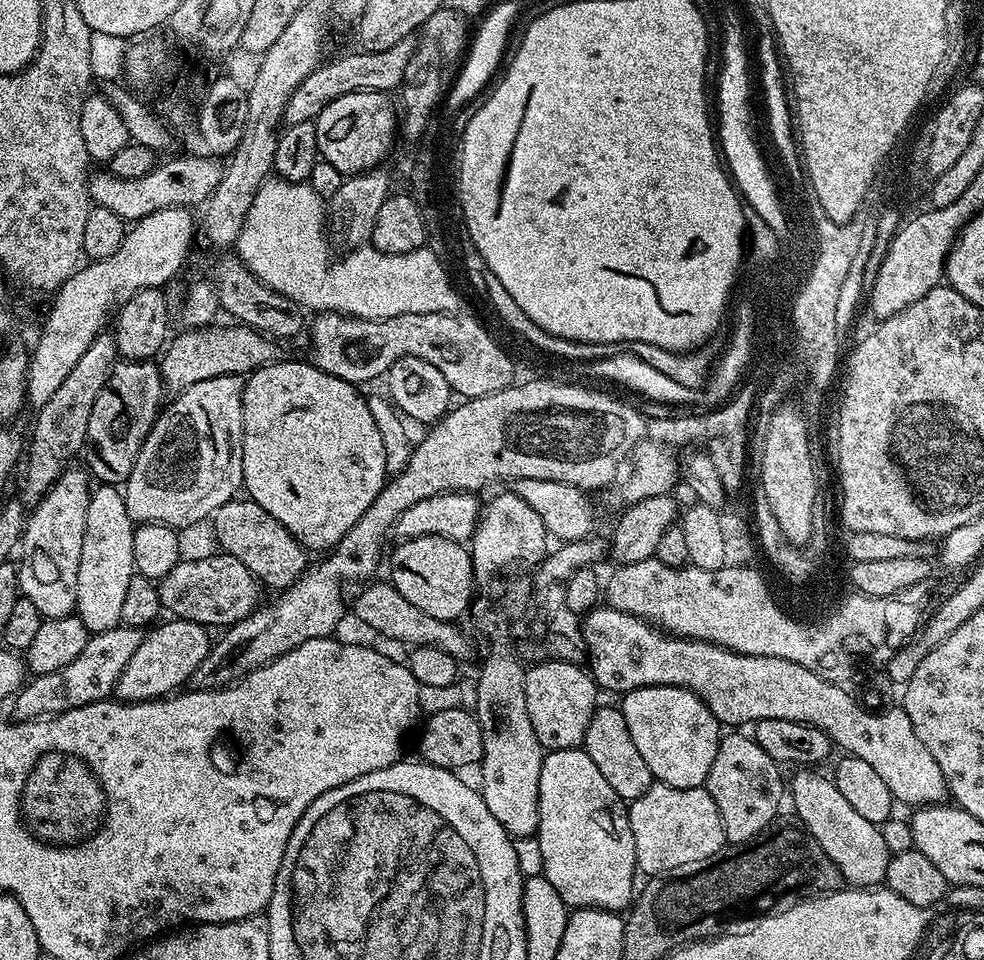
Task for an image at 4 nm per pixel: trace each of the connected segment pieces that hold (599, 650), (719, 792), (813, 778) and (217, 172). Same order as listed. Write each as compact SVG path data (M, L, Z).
M611 606L593 608L583 617L582 623L582 644L587 650L589 662L592 662L590 675L603 691L605 688L608 692L623 694L642 686L673 684L679 688L689 688L694 695L702 698L724 726L744 726L740 724L747 720L755 722L766 718L782 718L809 724L826 733L841 753L862 758L862 762L870 762L870 766L874 766L876 773L886 781L886 786L890 786L893 801L900 803L901 800L904 804L912 804L911 806L927 806L943 804L949 799L946 778L938 767L938 762L934 762L934 754L930 754L930 750L926 750L925 744L919 740L918 734L914 734L914 726L910 726L910 718L903 707L888 706L881 711L868 711L856 696L854 698L847 692L847 687L831 684L826 678L806 670L806 666L798 666L782 658L747 656L705 640L669 634L647 620L639 620L638 617Z
M732 730L721 735L718 754L714 754L714 766L706 787L718 814L722 814L724 839L728 844L744 844L762 832L767 832L773 820L781 815L780 803L786 800L786 776L783 776L781 765L758 746L751 735L743 736L743 731Z
M796 770L793 776L790 776L790 804L796 807L794 812L795 819L804 824L804 829L826 850L830 862L838 866L838 870L844 875L845 885L853 888L874 888L884 884L884 875L888 865L889 852L886 850L886 841L882 838L879 827L866 818L862 818L842 798L842 794L836 789L835 779L826 777L820 773L820 770Z
M211 154L204 156L176 156L173 160L157 163L142 178L118 178L114 173L93 171L88 178L88 198L97 208L114 210L126 222L135 222L163 208L195 209L203 205L212 191L222 182L225 161Z

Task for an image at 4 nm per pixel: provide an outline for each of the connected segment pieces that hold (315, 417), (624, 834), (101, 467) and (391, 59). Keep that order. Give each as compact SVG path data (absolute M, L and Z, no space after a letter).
M287 358L257 368L244 385L243 491L266 514L274 514L305 549L335 548L350 526L370 510L370 502L378 498L389 475L382 435L360 392L357 385L334 378L311 362Z
M583 747L551 750L545 755L539 775L538 814L540 821L534 839L542 846L542 874L557 890L562 902L572 910L601 908L607 912L620 912L627 909L633 903L638 877L628 810L625 801L614 794L610 782L606 782Z
M121 359L106 378L98 398L94 398L94 410L90 414L86 468L100 484L123 485L134 470L138 450L150 434L157 416L162 411L160 399L166 396L164 380L160 377L159 363L152 360Z
M409 38L402 42L394 42L394 46L390 46L390 50L378 50L377 52L355 50L356 52L348 52L338 60L330 61L331 59L329 59L321 62L309 76L302 78L298 90L294 90L294 94L290 94L282 113L283 123L289 126L307 120L315 121L327 104L346 94L355 92L388 94L391 93L391 88L399 89L409 75L409 73L407 74L408 63L415 58L419 48L420 44L416 38Z

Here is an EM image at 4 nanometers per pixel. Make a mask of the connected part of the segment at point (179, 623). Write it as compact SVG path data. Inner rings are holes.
M175 618L169 619L167 622L169 624L157 623L145 635L138 650L134 650L130 662L126 662L126 670L122 670L114 691L119 699L125 702L158 700L175 693L189 683L194 670L198 669L202 660L207 657L210 647L210 639L208 640L210 632L205 625Z

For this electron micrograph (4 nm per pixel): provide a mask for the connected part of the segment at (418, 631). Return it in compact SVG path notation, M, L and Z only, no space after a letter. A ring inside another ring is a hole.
M368 582L355 593L356 596L356 616L368 628L373 628L380 636L385 636L388 640L397 640L400 644L407 646L434 646L438 650L446 650L458 662L464 662L464 659L471 654L472 648L468 645L468 640L464 637L464 632L455 623L430 618L430 614L418 610L418 606L410 606L402 594L391 582L376 584L377 582Z

